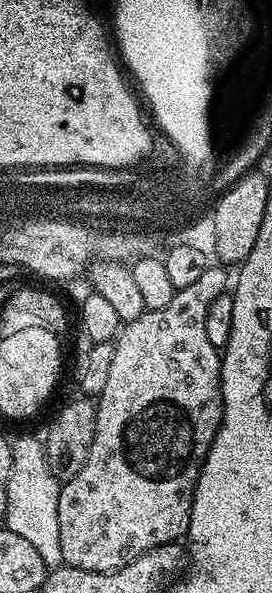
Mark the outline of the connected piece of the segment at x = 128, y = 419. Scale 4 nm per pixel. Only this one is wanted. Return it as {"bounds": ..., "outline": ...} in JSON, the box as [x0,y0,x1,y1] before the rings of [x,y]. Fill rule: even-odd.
{"bounds":[57,266,228,572],"outline":[[[209,266],[193,286],[185,286],[176,291],[173,302],[169,306],[161,306],[161,310],[143,312],[135,320],[128,320],[119,329],[118,336],[113,343],[113,362],[109,369],[109,378],[106,379],[105,388],[97,396],[96,430],[93,434],[93,446],[89,450],[87,464],[81,466],[79,473],[66,481],[59,489],[57,502],[57,526],[61,530],[61,554],[63,564],[68,568],[80,568],[90,572],[117,572],[130,564],[132,560],[139,559],[150,548],[162,544],[174,544],[182,541],[187,534],[187,527],[191,521],[191,507],[195,501],[195,483],[199,481],[199,472],[203,469],[203,460],[213,446],[213,438],[223,421],[223,395],[221,394],[221,359],[220,349],[209,342],[205,335],[205,314],[209,314],[209,305],[213,298],[222,292],[228,291],[228,269],[223,266]]]}

